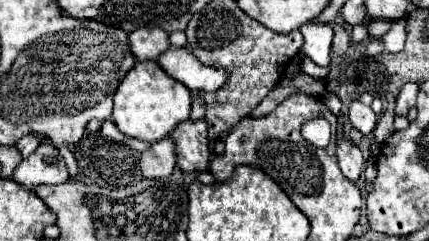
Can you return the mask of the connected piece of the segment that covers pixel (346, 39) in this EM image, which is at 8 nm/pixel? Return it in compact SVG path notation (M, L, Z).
M334 23L331 26L334 31L334 38L331 44L332 50L335 54L345 54L345 50L350 46L350 36L347 35L347 30L345 30L345 26L342 24Z

